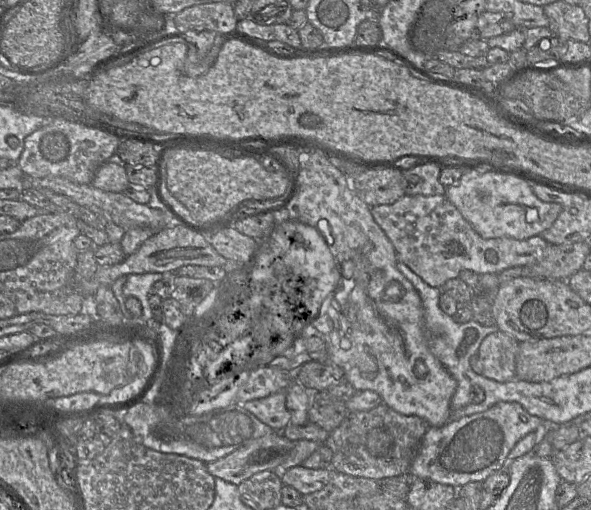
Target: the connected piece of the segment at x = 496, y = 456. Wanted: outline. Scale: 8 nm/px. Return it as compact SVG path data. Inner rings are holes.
M498 402L484 412L451 419L440 427L429 426L409 473L414 478L429 479L455 488L469 482L484 482L507 463L507 456L516 443L542 424L549 428L561 425L530 415L517 402Z

